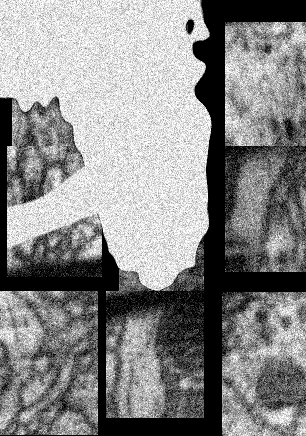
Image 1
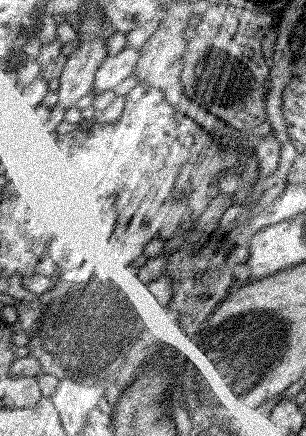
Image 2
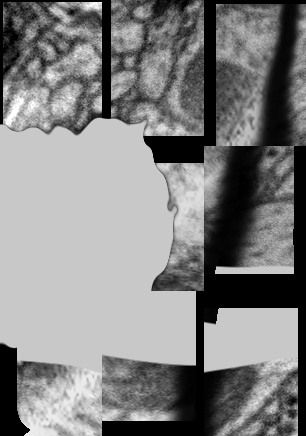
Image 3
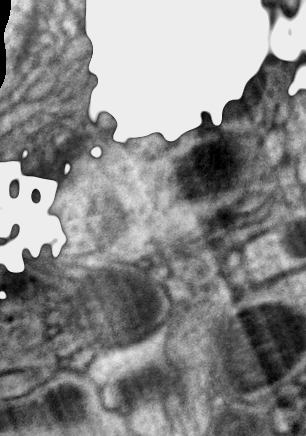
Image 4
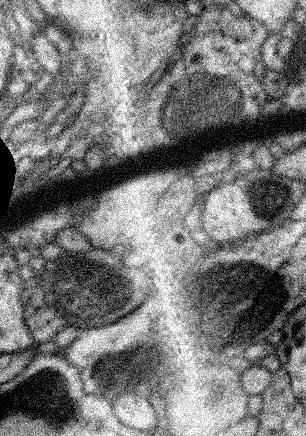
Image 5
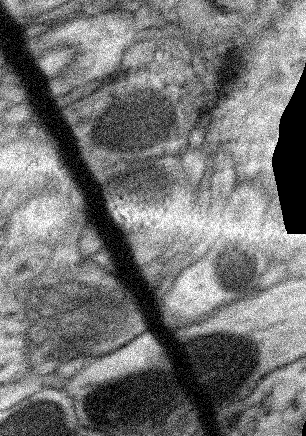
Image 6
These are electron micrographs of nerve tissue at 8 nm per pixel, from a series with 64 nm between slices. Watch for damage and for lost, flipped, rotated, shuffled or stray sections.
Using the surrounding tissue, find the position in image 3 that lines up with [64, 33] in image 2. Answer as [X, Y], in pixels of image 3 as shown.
[46, 54]

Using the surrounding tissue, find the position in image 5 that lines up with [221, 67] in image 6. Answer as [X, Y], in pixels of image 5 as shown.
[291, 54]

